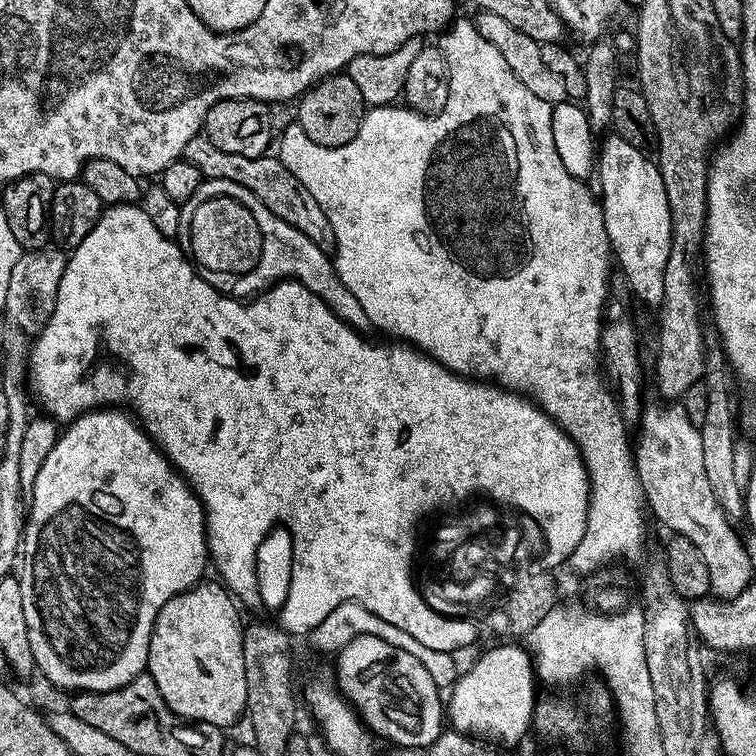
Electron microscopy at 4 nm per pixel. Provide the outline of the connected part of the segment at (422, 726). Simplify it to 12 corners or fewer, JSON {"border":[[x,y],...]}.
{"border":[[351,640],[336,687],[368,731],[427,750],[446,724],[442,690],[414,654]]}

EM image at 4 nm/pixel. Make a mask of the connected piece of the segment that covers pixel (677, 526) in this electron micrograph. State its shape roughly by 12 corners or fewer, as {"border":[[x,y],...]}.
{"border":[[649,403],[634,436],[647,507],[698,546],[713,593],[752,560],[710,490],[683,403]]}

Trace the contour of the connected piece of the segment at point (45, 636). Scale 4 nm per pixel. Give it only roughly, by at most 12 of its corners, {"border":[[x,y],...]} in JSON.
{"border":[[127,411],[61,431],[19,573],[36,672],[109,692],[209,567]]}

